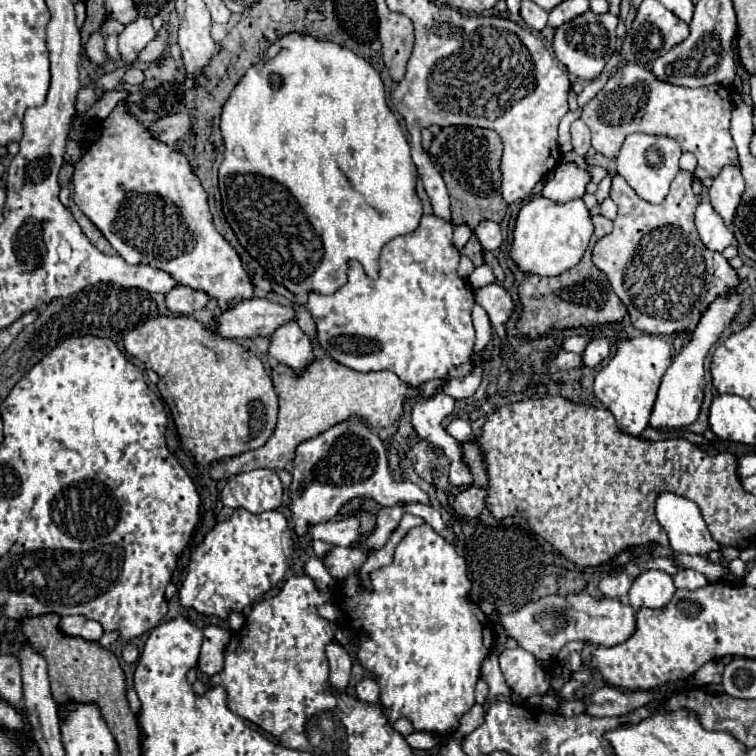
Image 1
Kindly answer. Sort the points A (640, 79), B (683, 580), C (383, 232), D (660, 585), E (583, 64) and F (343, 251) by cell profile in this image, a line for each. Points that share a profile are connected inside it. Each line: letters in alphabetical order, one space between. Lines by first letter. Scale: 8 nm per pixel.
A
B
C F
D
E

